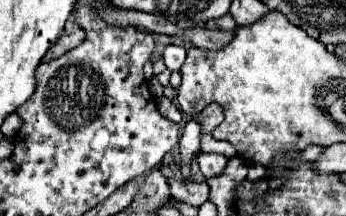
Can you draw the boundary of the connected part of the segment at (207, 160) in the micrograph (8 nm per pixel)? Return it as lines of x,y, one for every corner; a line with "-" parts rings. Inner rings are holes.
200,151
196,155
196,163
198,163
198,167
200,167
200,171
204,173
206,179
218,175
226,167
226,161
228,159
224,155
220,155
220,153
204,153
204,151

